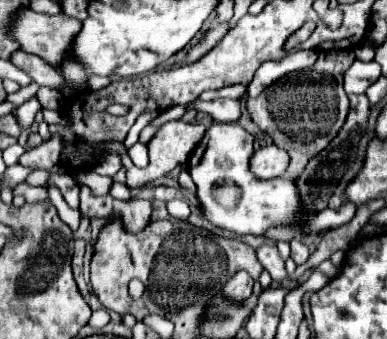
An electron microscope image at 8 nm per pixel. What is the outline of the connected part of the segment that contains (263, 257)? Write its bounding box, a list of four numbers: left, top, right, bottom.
[256,244,288,280]

